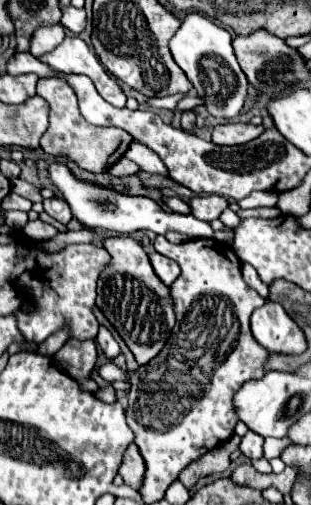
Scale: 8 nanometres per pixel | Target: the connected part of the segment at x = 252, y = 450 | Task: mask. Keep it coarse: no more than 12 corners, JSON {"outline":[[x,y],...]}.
{"outline":[[253,431],[241,439],[241,453],[263,457],[263,437]]}

